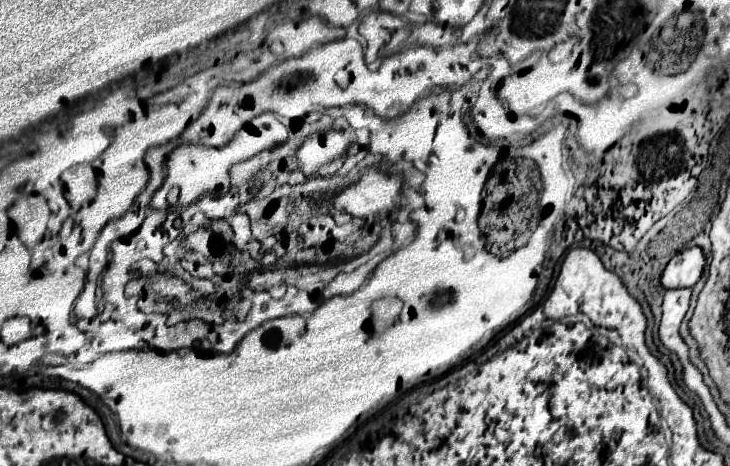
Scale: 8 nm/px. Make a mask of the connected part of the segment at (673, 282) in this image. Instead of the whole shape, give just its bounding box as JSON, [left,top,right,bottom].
[661,246,705,288]

